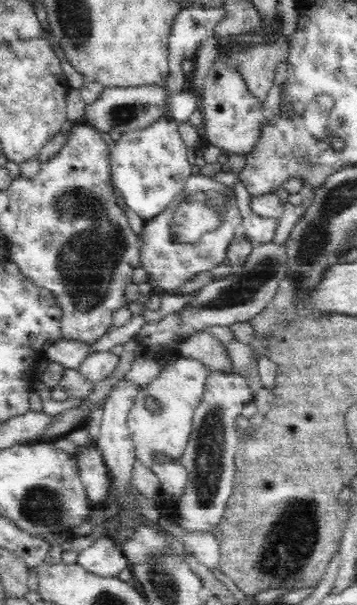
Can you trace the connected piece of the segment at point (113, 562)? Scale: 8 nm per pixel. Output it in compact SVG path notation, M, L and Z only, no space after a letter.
M100 539L92 546L80 551L78 563L99 576L116 576L126 566L118 540Z

